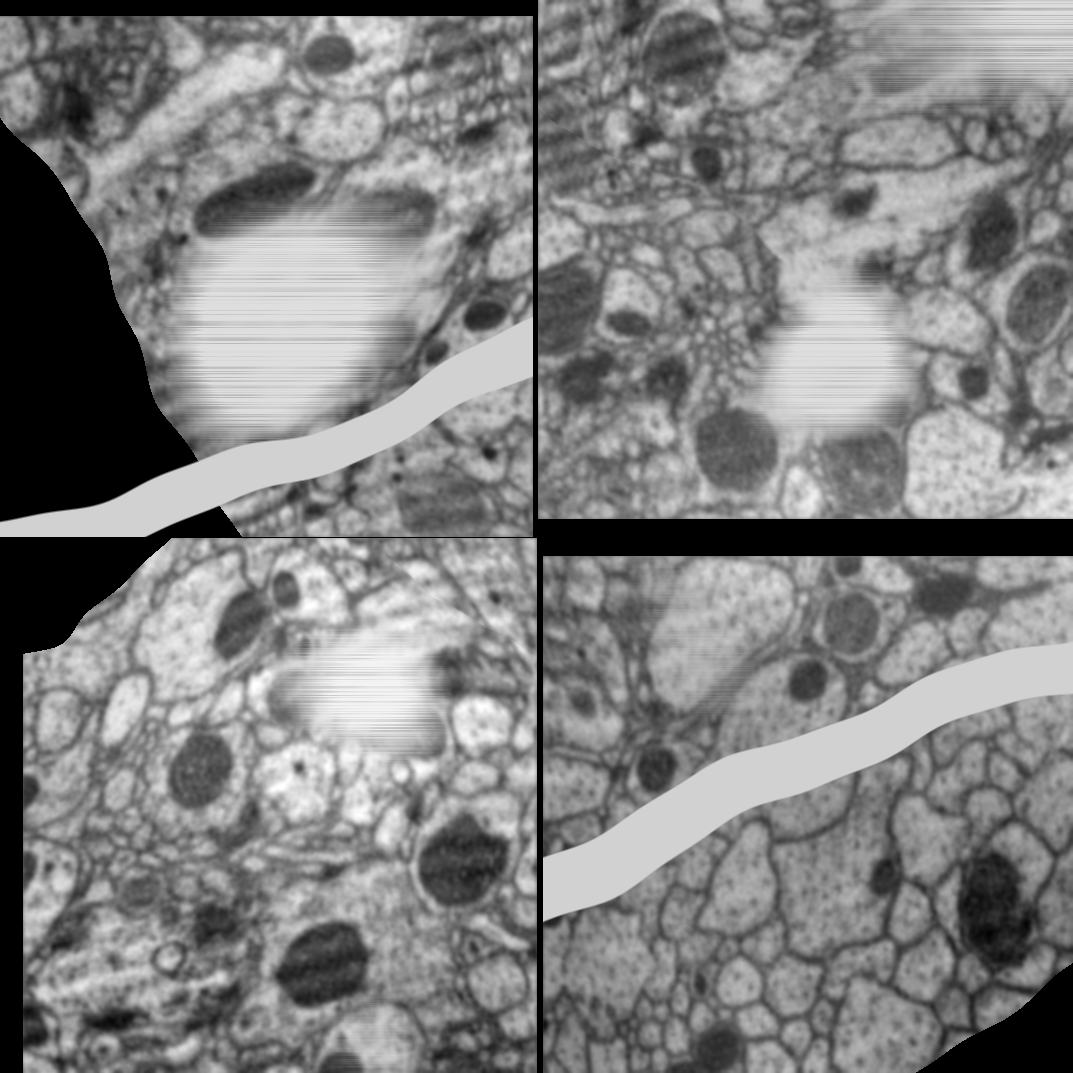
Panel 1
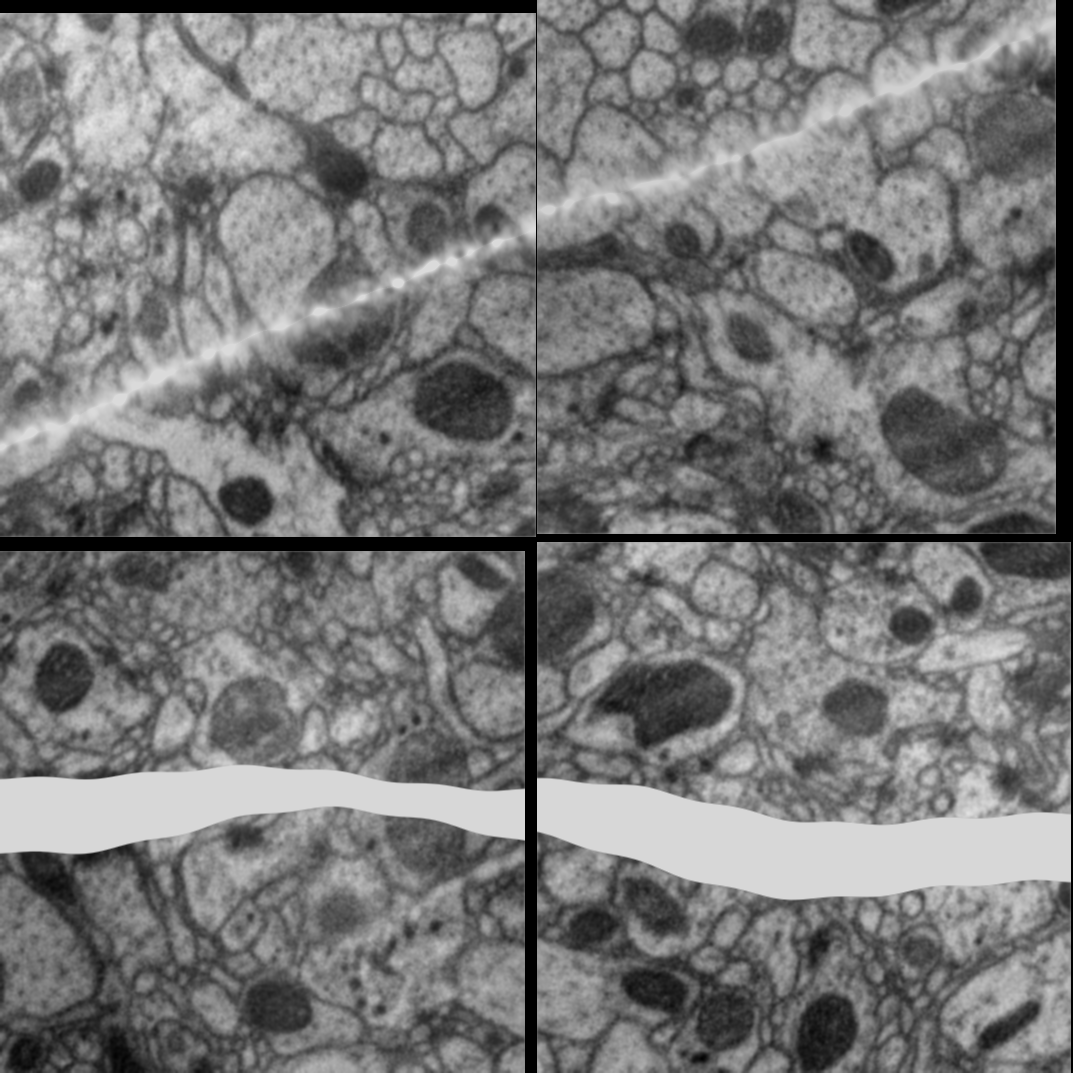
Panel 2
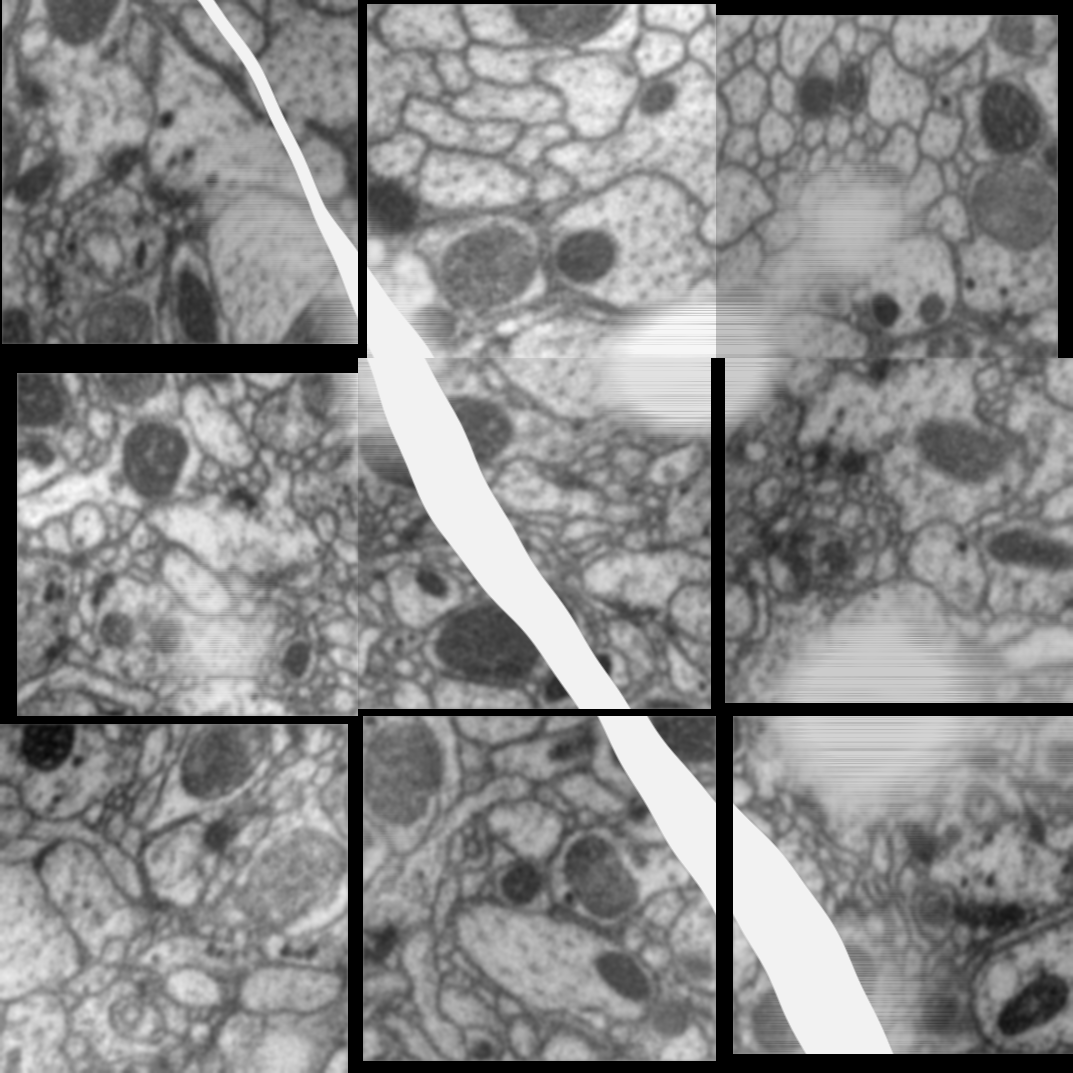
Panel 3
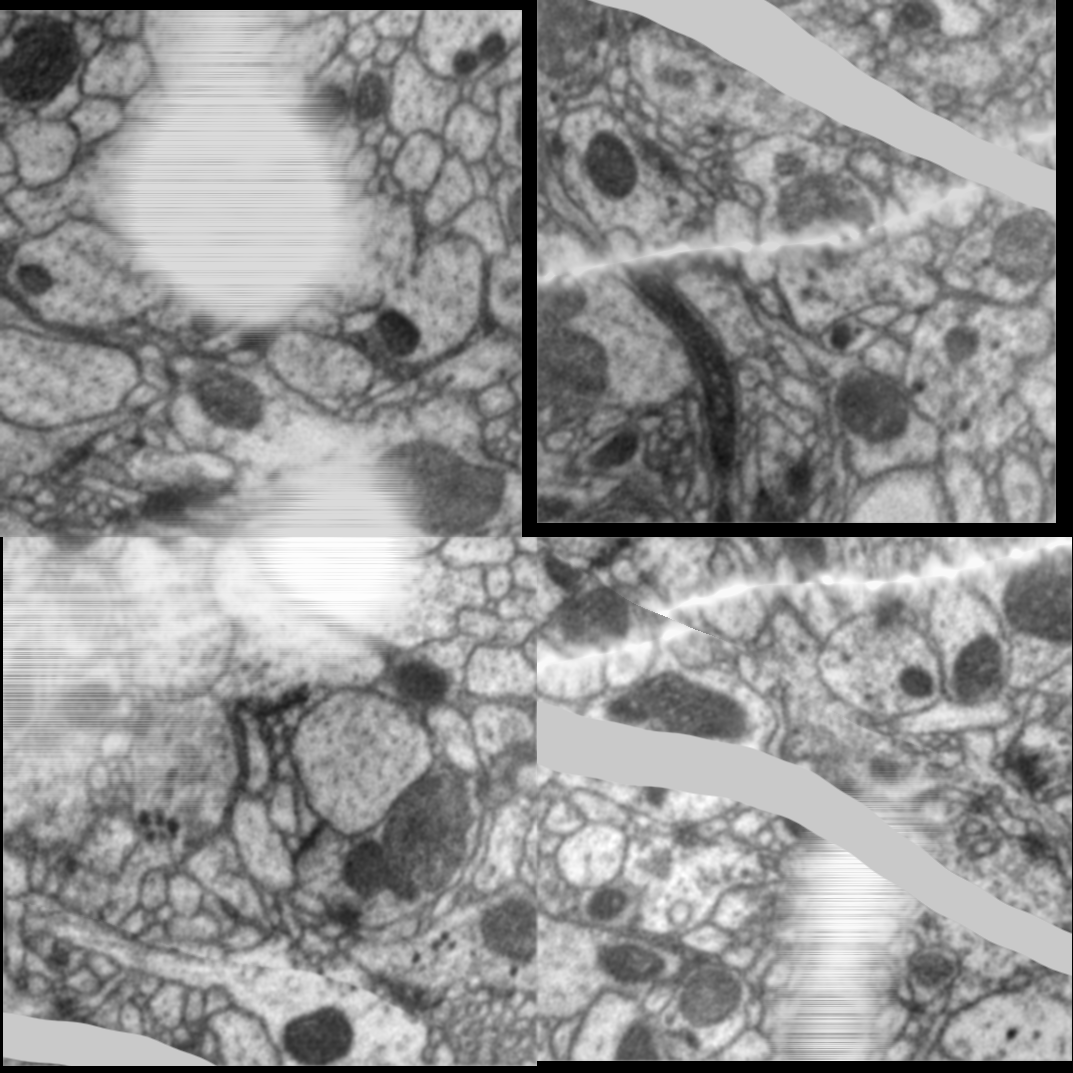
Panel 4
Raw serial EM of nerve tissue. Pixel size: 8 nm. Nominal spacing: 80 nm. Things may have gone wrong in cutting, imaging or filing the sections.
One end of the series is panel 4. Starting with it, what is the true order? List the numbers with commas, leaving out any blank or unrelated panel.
4, 2, 1, 3

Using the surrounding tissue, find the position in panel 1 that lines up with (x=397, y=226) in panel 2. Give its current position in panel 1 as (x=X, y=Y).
(x=877, y=602)

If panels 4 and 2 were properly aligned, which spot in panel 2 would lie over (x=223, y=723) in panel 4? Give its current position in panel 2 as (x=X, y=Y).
(x=160, y=206)

